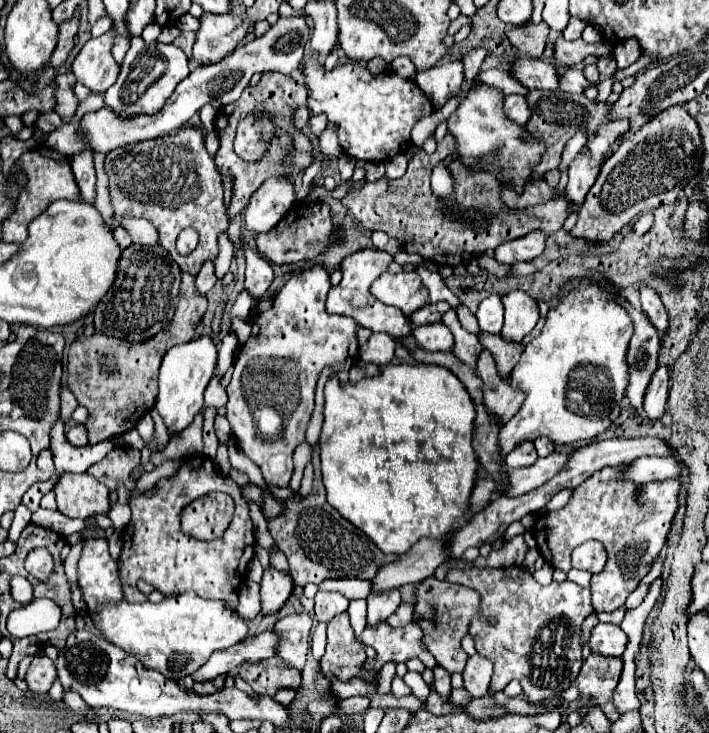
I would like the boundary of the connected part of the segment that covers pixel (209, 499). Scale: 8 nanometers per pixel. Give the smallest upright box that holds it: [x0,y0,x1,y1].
[183,492,233,539]

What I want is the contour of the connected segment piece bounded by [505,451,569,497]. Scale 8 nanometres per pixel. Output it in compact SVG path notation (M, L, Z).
M551 453L549 457L537 459L535 465L531 467L521 467L521 469L513 469L509 475L509 489L507 489L507 497L519 497L523 493L529 493L537 487L541 487L543 483L547 483L553 475L557 475L565 463L567 463L567 455L561 453Z

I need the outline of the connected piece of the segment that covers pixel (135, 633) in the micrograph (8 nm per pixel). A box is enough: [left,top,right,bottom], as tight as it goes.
[91,591,247,681]

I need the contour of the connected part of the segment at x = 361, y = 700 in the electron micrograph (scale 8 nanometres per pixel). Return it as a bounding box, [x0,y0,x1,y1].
[340,696,370,716]

